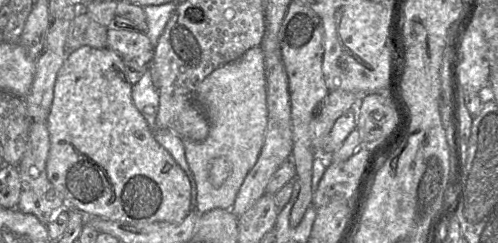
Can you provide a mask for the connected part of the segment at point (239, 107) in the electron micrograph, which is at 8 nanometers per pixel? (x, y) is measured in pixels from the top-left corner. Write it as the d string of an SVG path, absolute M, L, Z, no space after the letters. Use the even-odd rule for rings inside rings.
M260 45L250 48L239 59L216 68L198 85L195 98L208 118L209 133L206 139L200 142L189 140L182 142L187 163L196 183L195 210L199 214L215 208L231 210L246 175L257 162L264 145L268 121L266 97L265 55Z

